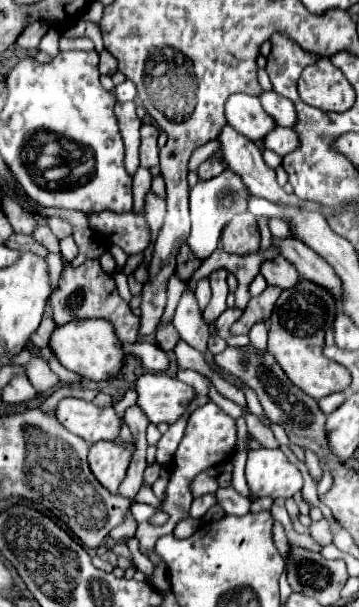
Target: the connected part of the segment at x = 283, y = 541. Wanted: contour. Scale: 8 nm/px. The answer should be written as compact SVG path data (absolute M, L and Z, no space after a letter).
M274 521L274 543L276 543L278 551L282 553L282 557L286 557L290 545L288 545L288 539L286 539L286 533L284 533L284 527L282 527L282 523L278 523L278 521Z

